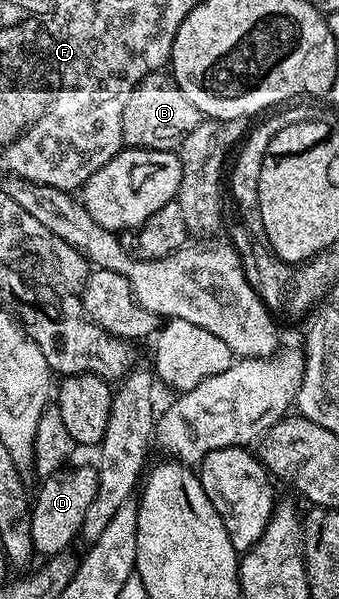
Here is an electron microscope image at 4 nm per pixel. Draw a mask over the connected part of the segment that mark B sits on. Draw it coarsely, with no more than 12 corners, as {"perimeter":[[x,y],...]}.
{"perimeter":[[150,72],[128,94],[127,148],[182,147],[200,114],[173,75]]}

